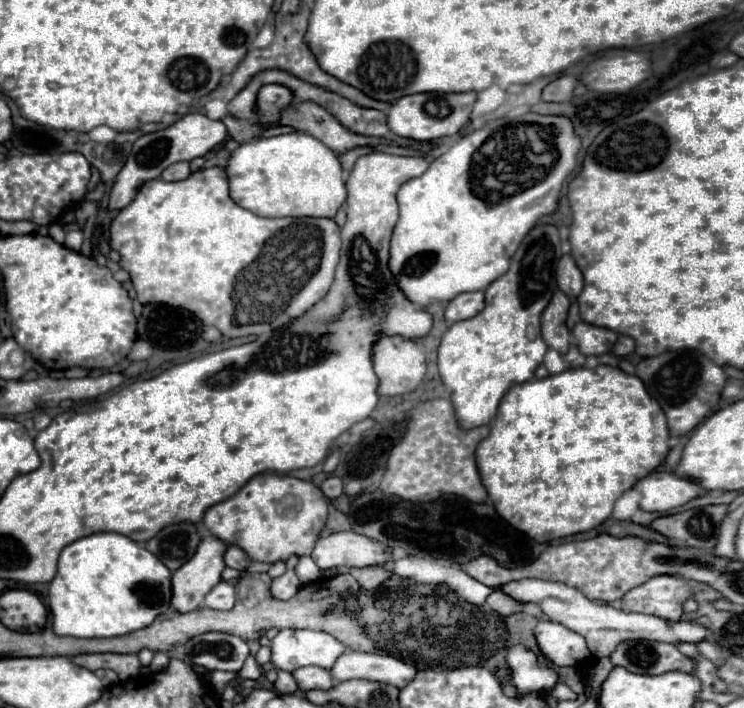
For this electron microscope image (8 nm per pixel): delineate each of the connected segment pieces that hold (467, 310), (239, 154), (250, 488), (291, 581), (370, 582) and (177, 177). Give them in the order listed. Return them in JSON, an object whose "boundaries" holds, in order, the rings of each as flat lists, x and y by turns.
{"boundaries":[[[483,291,461,293,447,303,445,319,447,319,447,323,457,323,457,321,473,317,481,309,483,309]],[[287,133,269,139,255,139,251,143,243,143,239,149,233,151,229,163,229,189,231,197,243,209,259,217,327,217,333,219,339,207,347,199,347,189,343,181,343,167,331,149,311,137,309,133]],[[259,473,249,479,233,497,209,507,203,525,223,543,237,545,251,561,277,563,291,555,311,555,321,531,327,523,329,499,311,483,291,475]],[[291,557,287,561,287,573,281,575,281,577,277,577,277,579,273,579,273,583,271,583,271,595,275,599,287,601,287,599,291,599,297,593,297,575,293,571,295,565,297,565,297,557]],[[351,569,351,575,361,583,361,587,369,591,377,589,387,577,391,577,391,573,385,573,381,569]],[[179,161,179,163,169,165,169,167,163,171,161,179,165,179,165,181,181,181,181,179,187,179,189,175,191,175,189,163,187,163,187,161]]]}

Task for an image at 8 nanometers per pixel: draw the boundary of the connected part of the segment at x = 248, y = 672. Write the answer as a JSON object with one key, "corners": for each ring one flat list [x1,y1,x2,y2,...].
{"corners":[[249,655,249,659,245,661,243,669,239,671,239,675,241,677,249,677,249,679,257,679,261,675,261,667,255,663,255,657,253,655]]}

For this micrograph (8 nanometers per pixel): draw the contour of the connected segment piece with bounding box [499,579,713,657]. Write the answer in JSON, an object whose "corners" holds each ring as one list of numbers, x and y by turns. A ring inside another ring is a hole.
{"corners":[[517,579,509,581,499,587,507,597,521,605,537,605,551,621,561,623,569,627,571,631,585,637,591,653,595,657,609,657,613,649,623,641,637,641,637,639,651,639,651,641,663,641,663,643,701,643,713,637,713,631,705,625,695,623,693,619,679,619,679,621,667,621,653,615,641,615,641,613,625,613,621,609,615,609,607,603,587,599,579,589,569,587,559,581,543,581,543,579]]}

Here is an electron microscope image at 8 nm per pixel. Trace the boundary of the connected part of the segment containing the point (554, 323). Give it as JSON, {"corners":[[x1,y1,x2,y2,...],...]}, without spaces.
{"corners":[[555,291,551,303,541,313,541,337,549,349,555,349,561,355,569,349,569,331,565,327,567,309,569,299,565,297,565,293]]}

